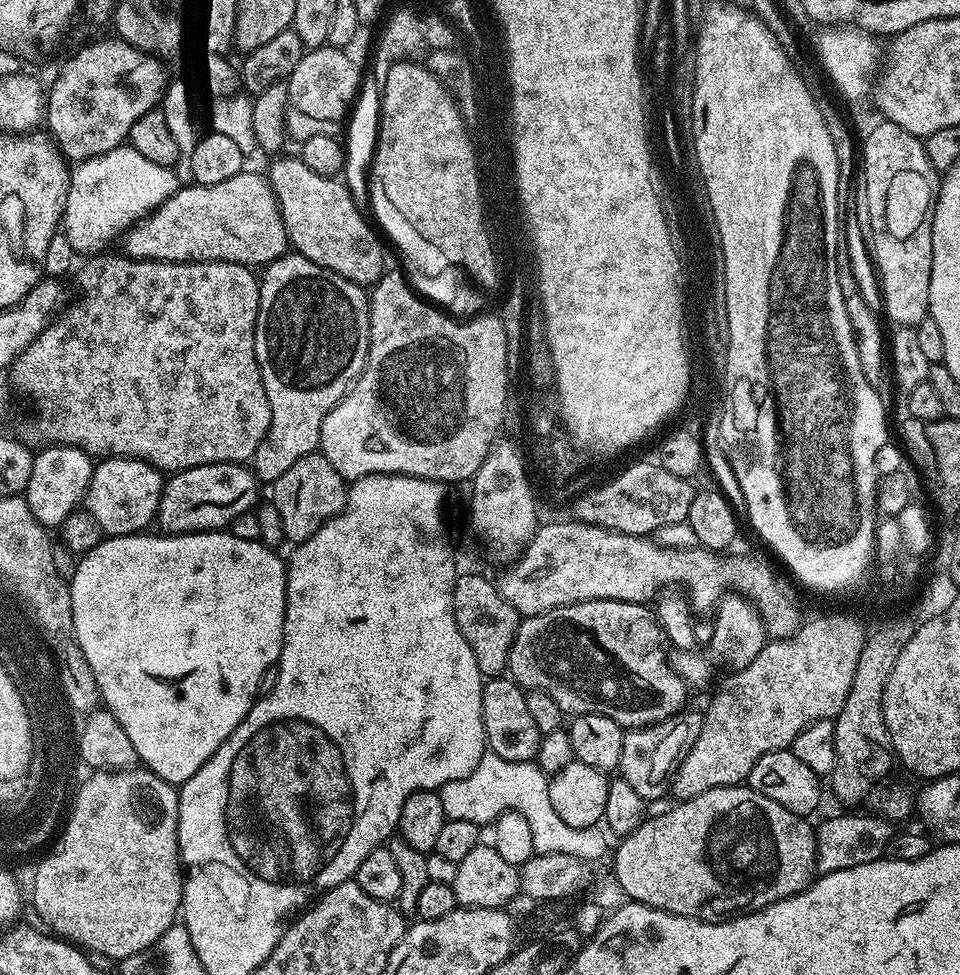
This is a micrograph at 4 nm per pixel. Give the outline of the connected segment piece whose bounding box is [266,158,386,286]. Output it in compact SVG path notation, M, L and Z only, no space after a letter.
M299 158L274 161L266 175L280 203L289 245L299 255L355 284L374 286L379 282L386 271L384 248L376 237L377 229L367 224L344 182L314 174Z

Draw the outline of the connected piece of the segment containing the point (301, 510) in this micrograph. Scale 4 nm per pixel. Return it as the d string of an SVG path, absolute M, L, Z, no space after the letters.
M313 454L298 458L282 478L270 485L270 501L278 510L285 541L297 545L314 535L327 520L343 510L348 500L348 489L349 485L324 456Z

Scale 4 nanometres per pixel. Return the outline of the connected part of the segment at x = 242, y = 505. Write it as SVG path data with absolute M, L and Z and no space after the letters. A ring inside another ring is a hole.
M207 464L171 473L164 482L155 523L160 524L159 531L164 534L227 529L238 514L257 503L256 487L258 481L251 467L244 464Z

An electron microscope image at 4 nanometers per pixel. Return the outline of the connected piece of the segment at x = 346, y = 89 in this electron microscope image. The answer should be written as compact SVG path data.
M325 46L305 51L298 66L286 80L288 86L288 134L296 142L318 134L339 137L353 109L362 83L355 60L340 46Z

